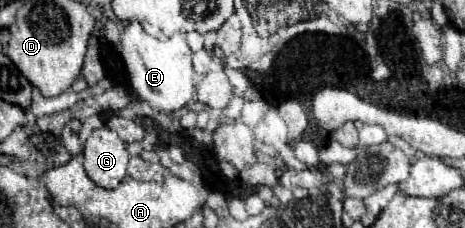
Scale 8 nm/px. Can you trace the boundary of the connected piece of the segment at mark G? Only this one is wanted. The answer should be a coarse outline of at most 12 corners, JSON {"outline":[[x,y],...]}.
{"outline":[[93,130],[83,148],[87,176],[117,188],[129,152],[117,132]]}

